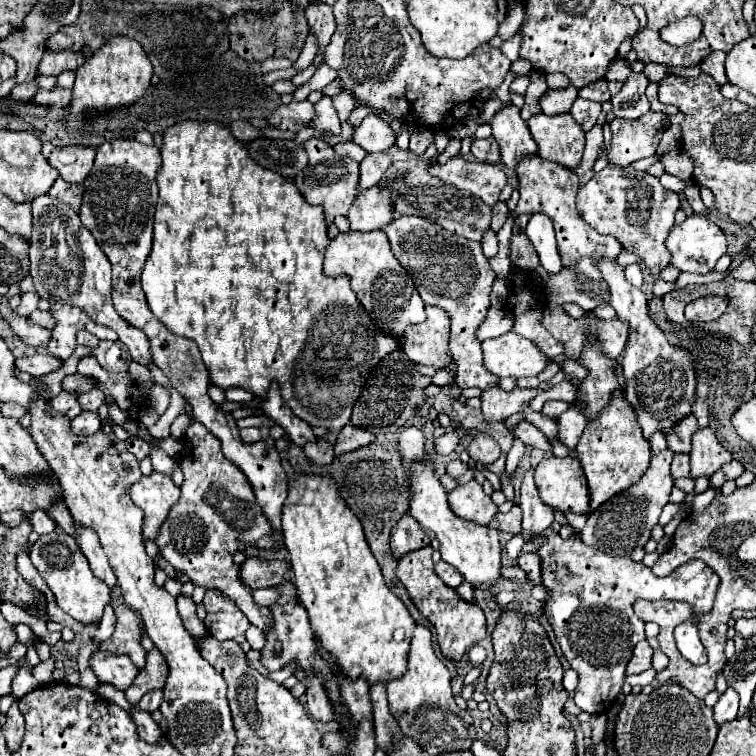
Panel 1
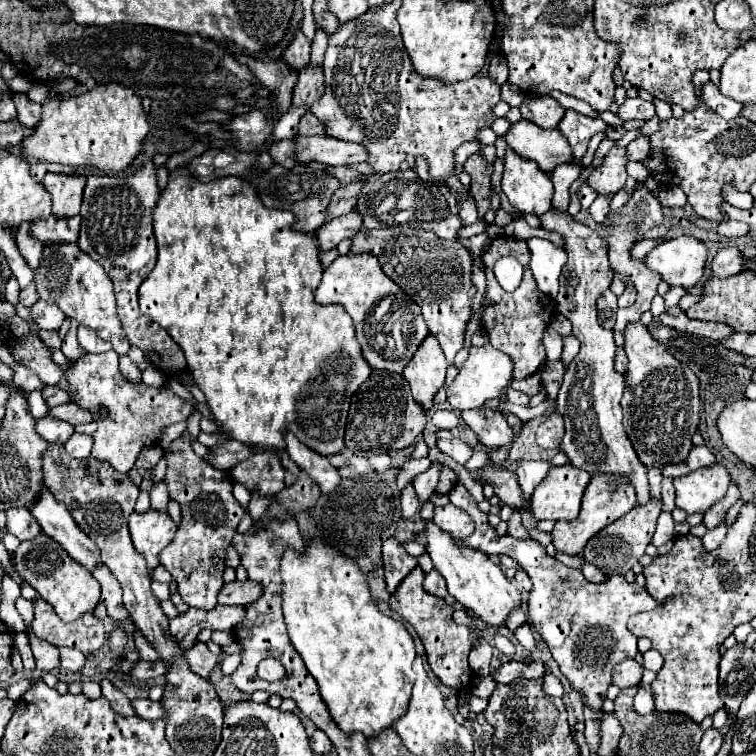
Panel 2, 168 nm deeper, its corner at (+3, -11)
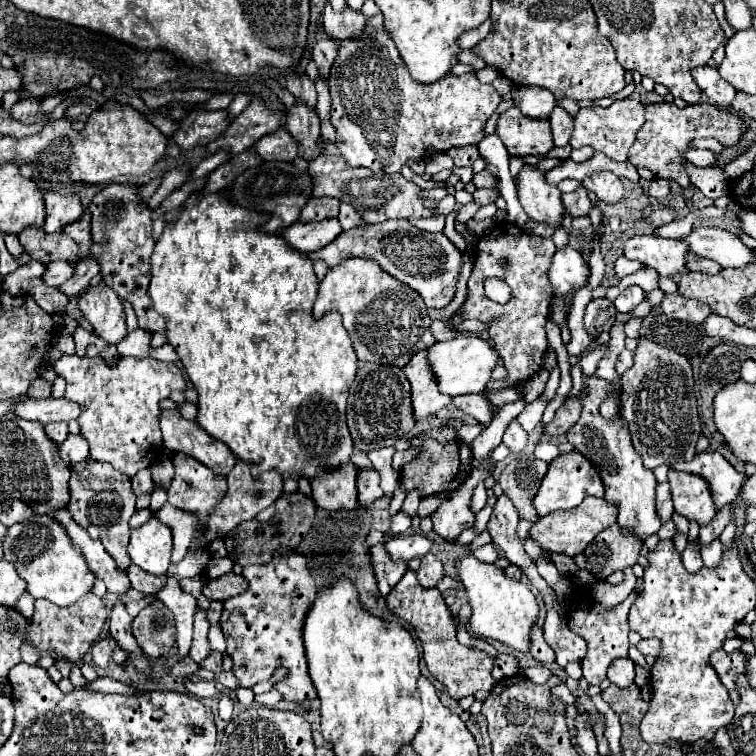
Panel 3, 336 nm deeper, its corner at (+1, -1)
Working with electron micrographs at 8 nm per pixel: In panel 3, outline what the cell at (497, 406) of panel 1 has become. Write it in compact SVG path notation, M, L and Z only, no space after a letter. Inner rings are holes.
M415 489L415 491L409 491L409 493L407 493L407 499L405 499L405 503L403 503L403 511L405 511L405 513L409 513L411 517L415 517L415 515L417 515L419 501L421 501L419 491L417 491L417 489Z

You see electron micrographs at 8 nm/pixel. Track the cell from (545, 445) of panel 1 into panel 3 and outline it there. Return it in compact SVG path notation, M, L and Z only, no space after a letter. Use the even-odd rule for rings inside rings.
M481 393L481 395L463 395L463 397L453 397L453 405L461 411L465 411L467 415L471 415L473 419L477 419L477 423L481 425L489 425L493 415L489 413L491 411L491 405L487 401L487 397Z

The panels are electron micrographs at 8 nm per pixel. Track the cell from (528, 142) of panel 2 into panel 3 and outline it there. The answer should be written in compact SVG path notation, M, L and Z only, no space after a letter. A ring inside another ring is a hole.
M511 107L499 117L495 133L511 155L545 155L553 149L549 121L527 117L517 107Z

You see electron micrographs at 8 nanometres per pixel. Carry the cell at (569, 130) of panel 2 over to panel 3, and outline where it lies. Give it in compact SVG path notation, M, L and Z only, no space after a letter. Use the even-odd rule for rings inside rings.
M555 107L551 117L549 117L551 129L553 129L553 143L557 147L561 145L569 145L571 133L573 133L573 117L563 109L563 107Z

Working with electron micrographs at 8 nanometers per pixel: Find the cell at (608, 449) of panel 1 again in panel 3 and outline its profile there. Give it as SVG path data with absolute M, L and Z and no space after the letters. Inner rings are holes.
M585 497L583 503L575 509L569 511L555 511L549 513L545 517L541 517L529 531L529 535L545 549L545 551L557 551L557 553L565 553L575 557L577 553L581 553L587 543L591 543L595 539L595 535L603 529L607 529L607 525L611 525L617 519L617 505L611 505L605 499L599 497Z

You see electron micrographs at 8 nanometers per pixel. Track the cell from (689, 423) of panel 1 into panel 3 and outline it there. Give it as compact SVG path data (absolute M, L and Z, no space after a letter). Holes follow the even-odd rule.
M717 451L697 453L691 463L679 463L679 465L673 465L671 469L695 473L695 475L701 475L703 479L707 479L711 485L711 493L715 497L717 511L725 503L733 505L733 501L735 501L735 497L745 481L745 475L737 473L733 469L733 465Z

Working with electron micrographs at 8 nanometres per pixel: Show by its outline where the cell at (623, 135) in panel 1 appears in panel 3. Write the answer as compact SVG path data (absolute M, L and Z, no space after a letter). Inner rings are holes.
M611 171L591 173L583 181L583 185L589 191L593 191L599 197L599 201L603 201L603 203L617 203L623 197L623 191L625 191L623 181L615 173L611 173Z

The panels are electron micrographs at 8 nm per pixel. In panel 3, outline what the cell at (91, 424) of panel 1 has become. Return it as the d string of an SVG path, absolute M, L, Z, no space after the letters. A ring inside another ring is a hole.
M77 433L77 435L69 435L69 437L61 443L59 453L61 453L63 461L65 461L67 465L71 465L71 463L83 461L83 459L89 457L89 445L87 445L87 441L85 441L79 433Z

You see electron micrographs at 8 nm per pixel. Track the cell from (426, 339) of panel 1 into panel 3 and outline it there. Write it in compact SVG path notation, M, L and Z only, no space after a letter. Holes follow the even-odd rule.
M421 349L411 357L411 361L403 367L409 383L411 383L411 397L413 397L413 415L415 419L425 419L439 409L447 407L451 403L451 395L445 395L439 391L437 377L431 371L431 365L427 361L427 351Z

